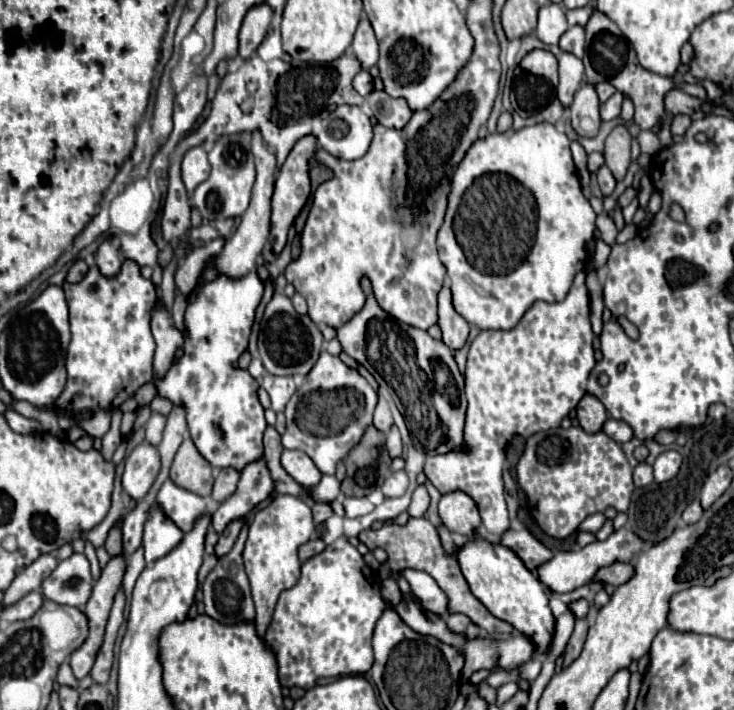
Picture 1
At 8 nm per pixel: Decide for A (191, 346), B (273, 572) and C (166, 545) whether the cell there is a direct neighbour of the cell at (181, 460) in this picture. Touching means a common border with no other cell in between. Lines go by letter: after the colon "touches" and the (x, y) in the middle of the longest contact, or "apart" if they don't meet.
A: touches (200, 453)
B: apart
C: apart

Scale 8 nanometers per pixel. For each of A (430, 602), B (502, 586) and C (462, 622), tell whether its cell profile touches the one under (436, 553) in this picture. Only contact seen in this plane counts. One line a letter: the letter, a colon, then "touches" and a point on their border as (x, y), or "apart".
A: touches (434, 581)
B: touches (477, 597)
C: touches (462, 613)

